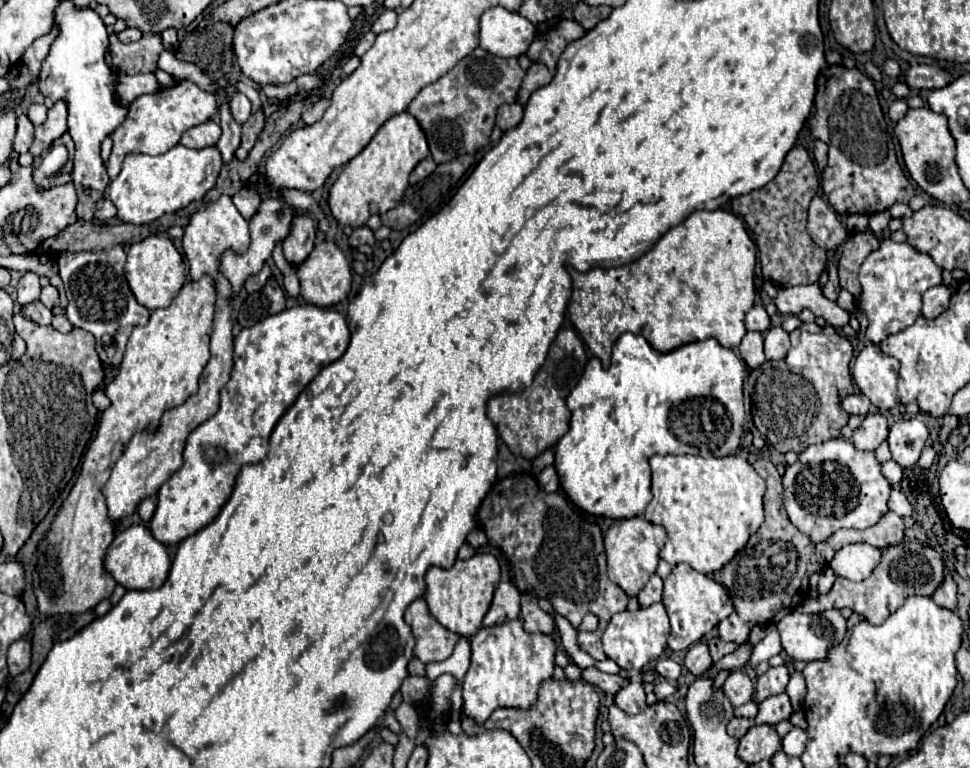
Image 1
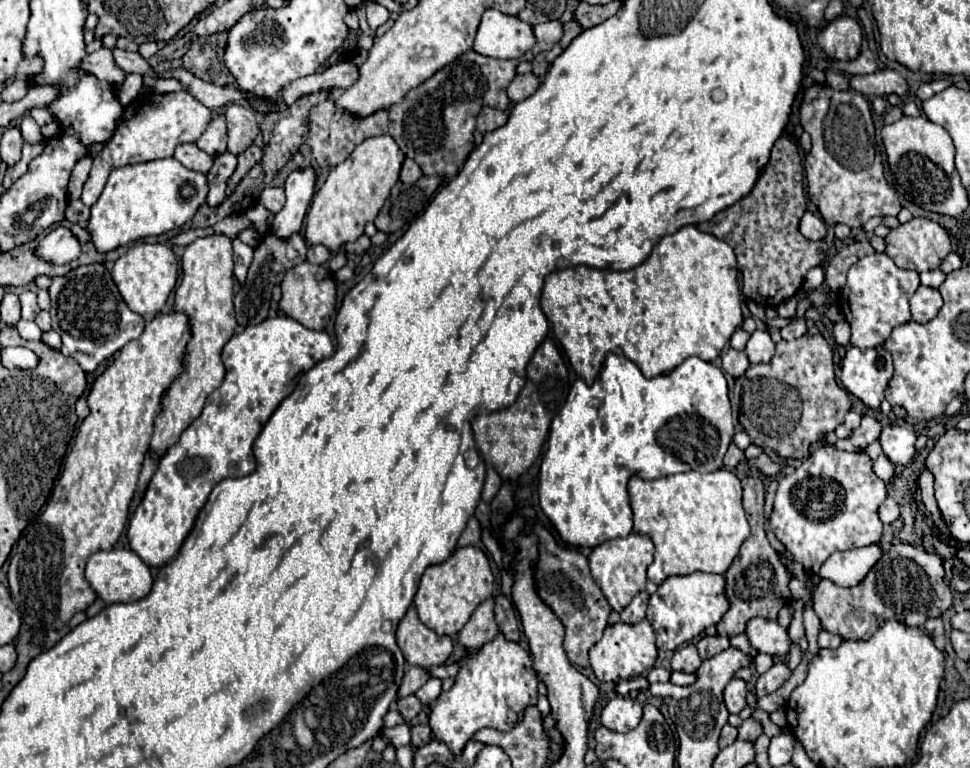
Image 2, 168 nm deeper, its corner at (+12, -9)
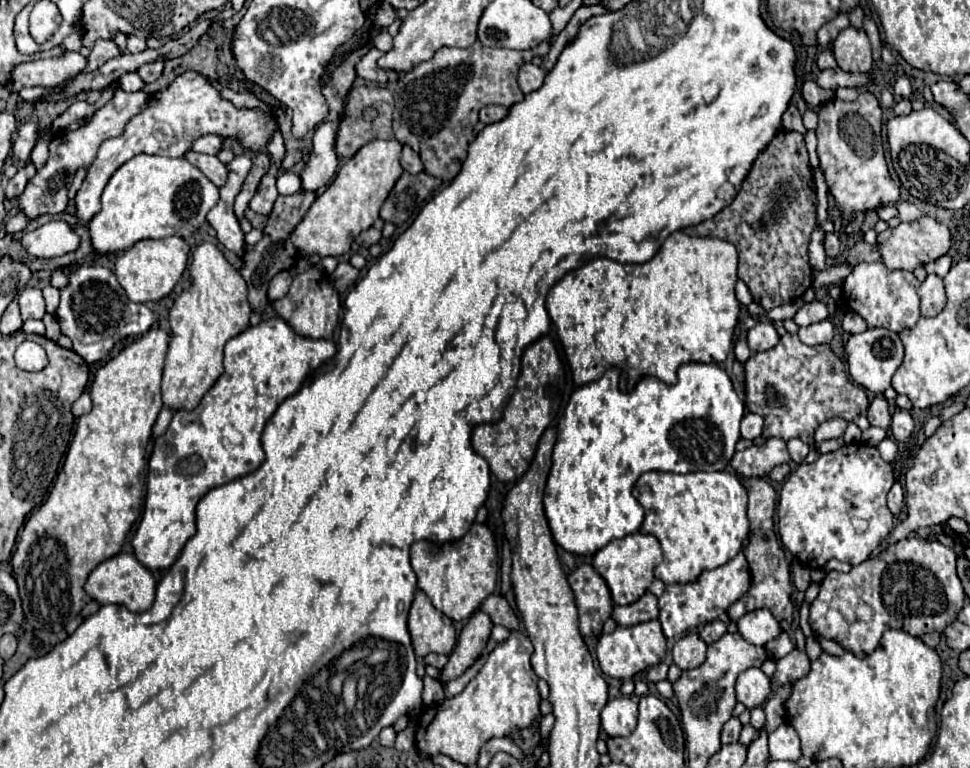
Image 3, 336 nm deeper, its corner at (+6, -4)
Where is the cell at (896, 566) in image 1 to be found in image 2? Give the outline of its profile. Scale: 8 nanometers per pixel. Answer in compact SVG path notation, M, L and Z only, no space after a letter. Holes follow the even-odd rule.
M895 543L859 585L843 589L833 581L821 579L813 601L815 613L821 619L821 629L841 635L841 639L865 641L889 619L897 619L907 627L921 627L927 619L941 617L953 607L953 593L945 583L941 555L927 553L909 543Z

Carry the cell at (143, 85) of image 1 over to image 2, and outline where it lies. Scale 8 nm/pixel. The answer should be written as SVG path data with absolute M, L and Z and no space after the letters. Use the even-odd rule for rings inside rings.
M135 73L127 75L125 81L123 81L123 89L121 89L121 93L117 95L117 97L119 97L119 103L121 103L121 105L129 105L129 103L139 95L141 85L143 85L141 75L135 75Z

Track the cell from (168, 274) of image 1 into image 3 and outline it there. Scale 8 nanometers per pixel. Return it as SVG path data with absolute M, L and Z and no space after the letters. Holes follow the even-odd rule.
M167 236L159 240L141 240L133 248L125 250L115 262L115 276L123 290L127 292L129 300L133 302L157 302L163 300L175 284L179 282L185 266L187 266L189 246L179 236Z

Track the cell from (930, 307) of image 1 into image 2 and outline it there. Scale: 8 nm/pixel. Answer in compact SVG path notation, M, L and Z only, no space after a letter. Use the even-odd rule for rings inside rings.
M921 285L915 295L911 297L911 315L917 323L929 323L941 309L943 299L941 293L933 287Z

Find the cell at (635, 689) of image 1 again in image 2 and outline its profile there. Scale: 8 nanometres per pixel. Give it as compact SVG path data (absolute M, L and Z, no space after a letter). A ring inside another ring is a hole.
M617 695L615 699L611 699L601 713L601 725L607 727L609 731L617 731L617 733L627 733L631 729L635 729L641 721L641 705L629 697Z

